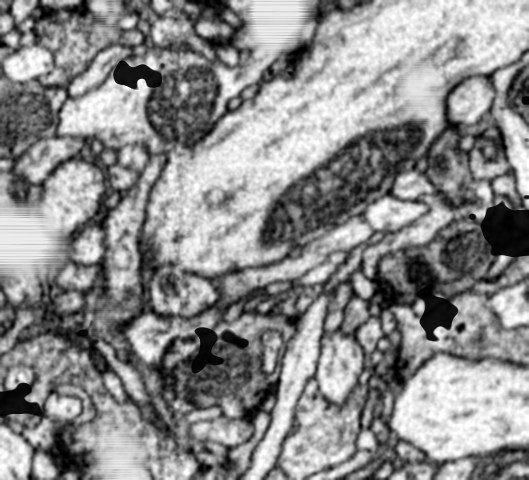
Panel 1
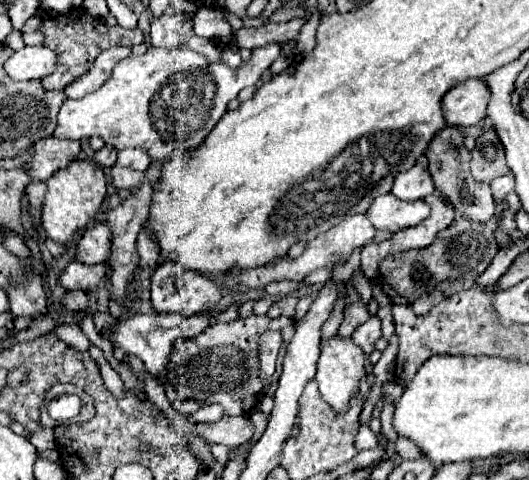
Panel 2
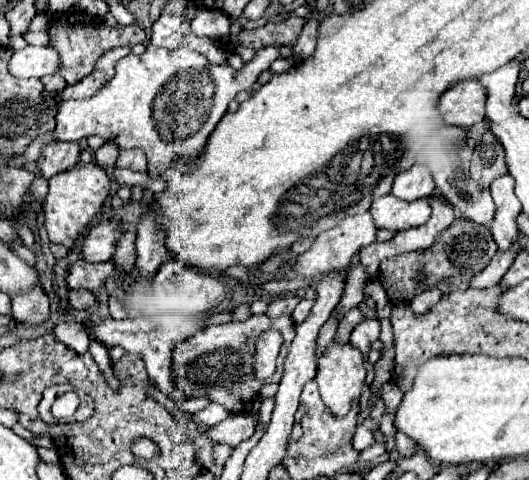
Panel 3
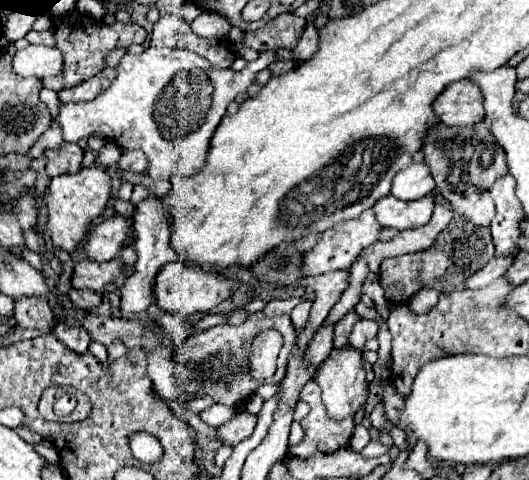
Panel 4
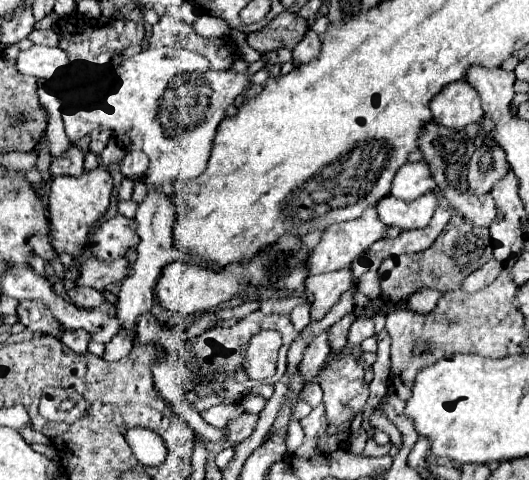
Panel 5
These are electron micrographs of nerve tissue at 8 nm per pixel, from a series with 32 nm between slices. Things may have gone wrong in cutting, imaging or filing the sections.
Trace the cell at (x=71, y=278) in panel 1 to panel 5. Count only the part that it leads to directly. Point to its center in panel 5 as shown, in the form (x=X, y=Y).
(x=94, y=273)

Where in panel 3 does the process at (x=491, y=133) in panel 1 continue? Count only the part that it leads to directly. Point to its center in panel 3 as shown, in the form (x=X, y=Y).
(x=487, y=163)

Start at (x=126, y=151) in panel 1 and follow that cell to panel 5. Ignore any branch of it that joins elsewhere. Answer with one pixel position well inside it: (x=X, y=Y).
(x=135, y=164)

